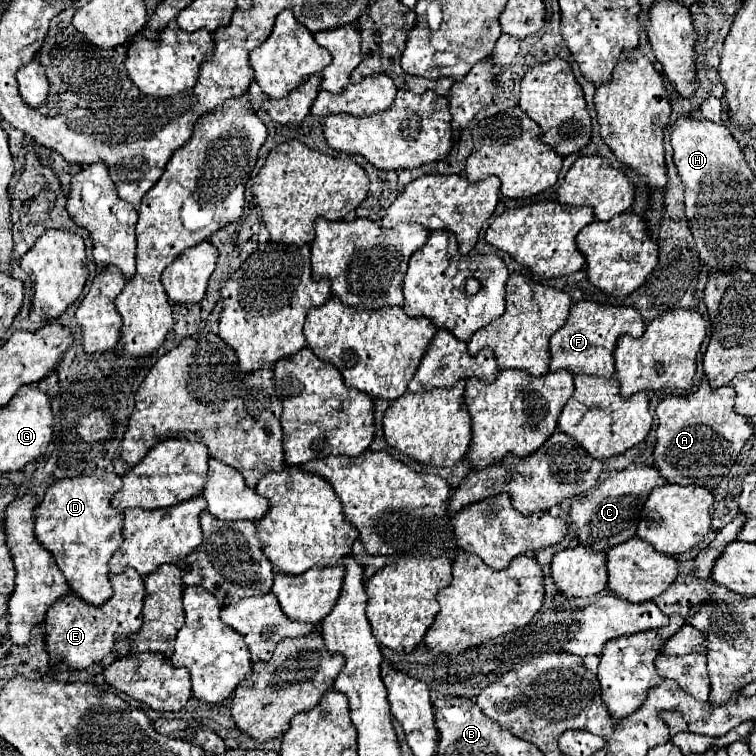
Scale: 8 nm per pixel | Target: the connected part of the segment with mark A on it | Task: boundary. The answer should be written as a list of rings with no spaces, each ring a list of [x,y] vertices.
[[[703,381],[695,393],[669,395],[659,403],[659,427],[653,457],[655,467],[669,483],[699,485],[713,491],[723,477],[729,475],[739,451],[753,435],[751,423],[733,411],[733,401],[733,387],[725,385],[721,389],[711,389],[709,383]]]

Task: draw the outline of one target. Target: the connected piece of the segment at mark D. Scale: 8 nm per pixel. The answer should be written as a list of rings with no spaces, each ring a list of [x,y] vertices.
[[[95,471],[93,475],[53,483],[47,489],[45,499],[35,507],[35,539],[53,553],[71,591],[95,607],[103,605],[113,595],[107,563],[123,543],[123,511],[111,507],[113,493],[119,489],[121,477],[117,473]]]

